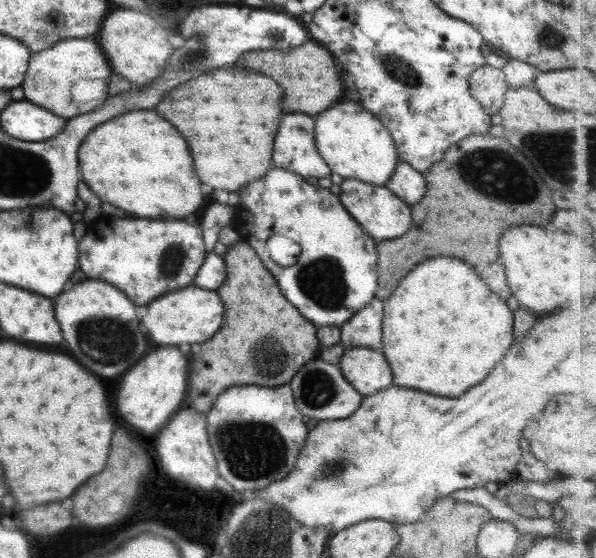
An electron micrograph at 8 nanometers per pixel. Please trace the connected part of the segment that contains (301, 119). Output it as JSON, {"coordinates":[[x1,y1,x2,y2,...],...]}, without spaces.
{"coordinates":[[290,113,284,115,278,127,278,133,274,137,274,149,272,149,272,163,273,167,281,167,286,171,291,171,300,175,303,179,314,177,317,180,330,177,330,168,324,164,320,154,315,147,314,142,314,121,313,117,306,117,302,113]]}

